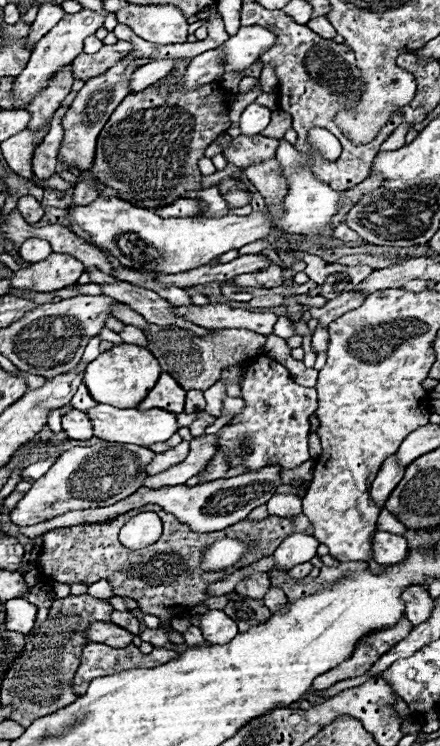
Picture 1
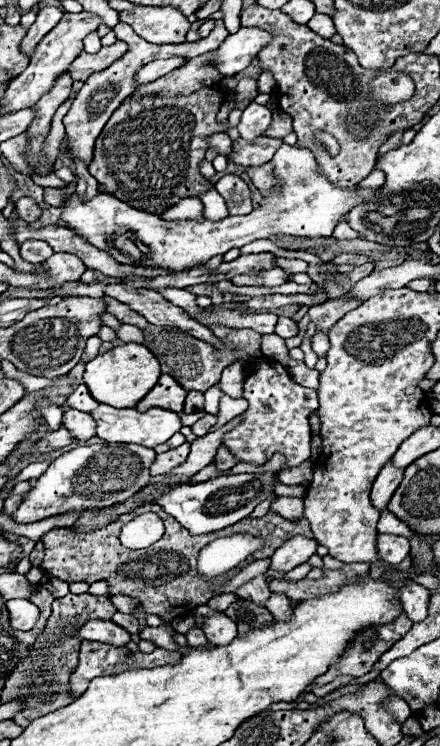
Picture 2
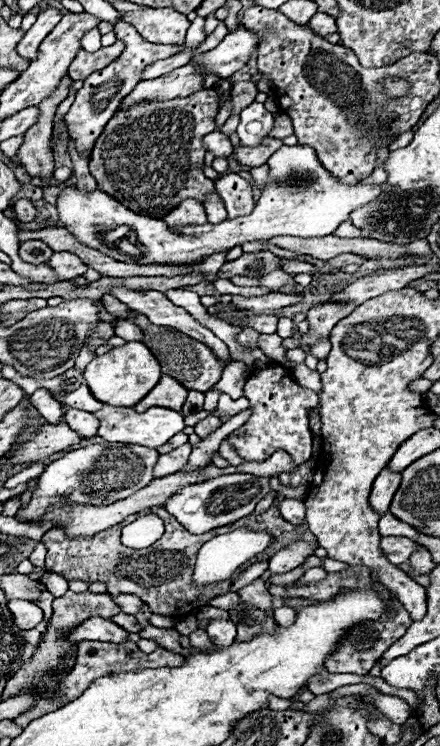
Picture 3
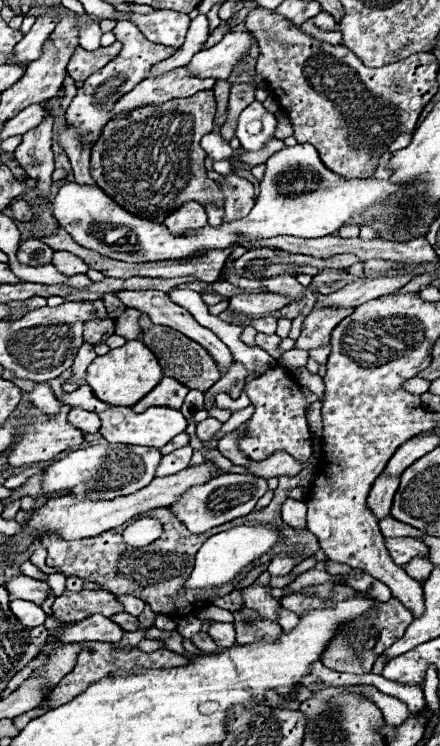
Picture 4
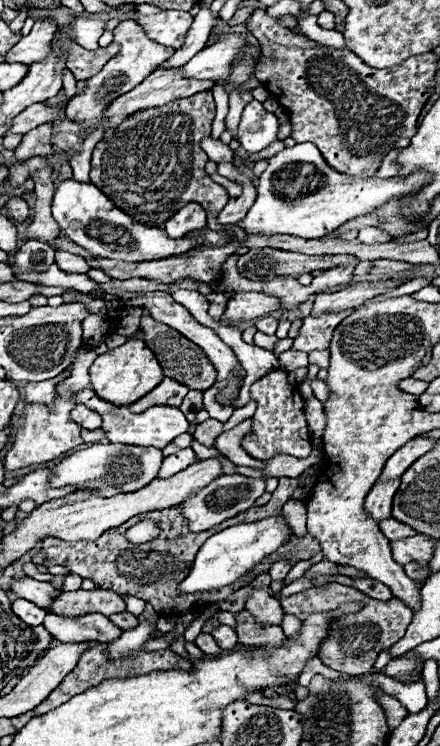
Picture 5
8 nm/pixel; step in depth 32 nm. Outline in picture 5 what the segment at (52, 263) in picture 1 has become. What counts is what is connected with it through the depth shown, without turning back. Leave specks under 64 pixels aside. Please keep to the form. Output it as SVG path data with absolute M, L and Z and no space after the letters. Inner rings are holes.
M56 252L56 264L60 266L60 270L68 272L68 274L86 274L90 270L90 266L86 264L86 260L82 256L70 254L70 252Z

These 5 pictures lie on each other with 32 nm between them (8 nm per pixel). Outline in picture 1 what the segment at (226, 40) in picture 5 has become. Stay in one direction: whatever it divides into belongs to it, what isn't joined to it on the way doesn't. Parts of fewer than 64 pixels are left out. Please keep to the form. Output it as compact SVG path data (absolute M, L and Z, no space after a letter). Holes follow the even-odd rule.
M240 26L238 34L230 36L222 44L224 72L238 72L258 62L262 52L274 46L276 34L262 26Z

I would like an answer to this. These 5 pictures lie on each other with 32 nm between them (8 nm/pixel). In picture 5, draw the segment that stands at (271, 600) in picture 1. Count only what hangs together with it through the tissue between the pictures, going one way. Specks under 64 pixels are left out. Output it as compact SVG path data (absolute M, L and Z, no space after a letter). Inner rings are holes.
M286 614L284 616L284 620L282 620L282 630L284 630L284 634L286 636L290 636L290 638L294 638L294 636L298 636L300 634L300 620L298 618L294 618L294 616L290 616L290 614Z

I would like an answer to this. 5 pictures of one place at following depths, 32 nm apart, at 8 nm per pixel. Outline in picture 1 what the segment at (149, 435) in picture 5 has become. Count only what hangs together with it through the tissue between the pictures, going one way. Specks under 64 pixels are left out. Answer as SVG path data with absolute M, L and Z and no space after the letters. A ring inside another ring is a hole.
M96 404L92 410L86 412L94 424L94 436L106 442L120 442L120 444L138 444L138 446L152 446L156 442L166 442L172 434L178 432L176 414L152 408L140 412L136 408L114 408L108 404Z

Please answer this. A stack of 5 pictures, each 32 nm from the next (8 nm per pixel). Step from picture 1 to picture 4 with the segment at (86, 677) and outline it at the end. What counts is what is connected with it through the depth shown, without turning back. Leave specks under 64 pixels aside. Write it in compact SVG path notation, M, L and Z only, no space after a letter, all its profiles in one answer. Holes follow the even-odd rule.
M84 642L84 650L80 652L78 656L78 662L74 666L74 670L70 674L66 674L62 678L62 682L52 690L44 710L50 710L50 708L56 708L64 702L70 702L74 696L82 694L92 682L98 682L100 678L110 678L110 676L124 676L124 674L142 674L144 670L152 670L152 668L176 668L176 666L186 666L188 664L188 658L180 656L180 654L174 654L170 650L156 650L152 654L146 654L146 652L140 652L140 650L124 650L124 652L114 652L112 650L112 644L110 642Z

